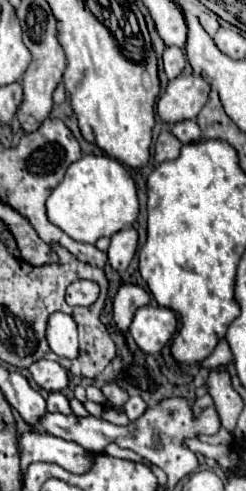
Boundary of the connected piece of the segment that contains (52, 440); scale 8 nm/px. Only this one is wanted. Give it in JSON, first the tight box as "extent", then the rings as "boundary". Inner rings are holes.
{"extent":[17,429,91,475],"boundary":[[[37,429],[19,433],[17,445],[21,453],[21,475],[31,463],[37,461],[57,463],[71,473],[85,473],[91,467],[91,459],[81,445],[53,437],[49,433],[41,433]]]}

